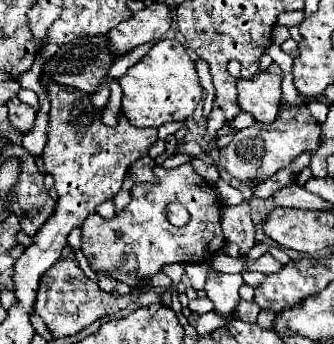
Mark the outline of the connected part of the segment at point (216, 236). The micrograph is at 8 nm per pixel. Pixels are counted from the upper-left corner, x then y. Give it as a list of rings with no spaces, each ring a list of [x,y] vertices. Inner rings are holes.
[[[191,162],[171,172],[163,170],[159,174],[159,184],[135,184],[131,202],[127,208],[119,210],[115,218],[103,220],[99,214],[91,214],[81,226],[81,252],[93,270],[131,288],[145,290],[151,276],[159,274],[163,266],[175,262],[209,262],[227,244],[221,230],[223,204],[215,194],[213,186],[195,172]],[[169,202],[181,202],[189,210],[191,220],[187,226],[177,228],[169,224],[165,216]]]

